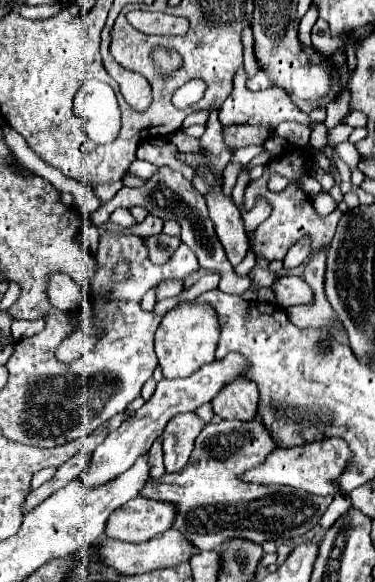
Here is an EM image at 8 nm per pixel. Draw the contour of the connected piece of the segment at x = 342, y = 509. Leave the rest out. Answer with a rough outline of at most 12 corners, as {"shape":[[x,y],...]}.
{"shape":[[337,494],[319,520],[322,533],[352,505],[348,494]]}

